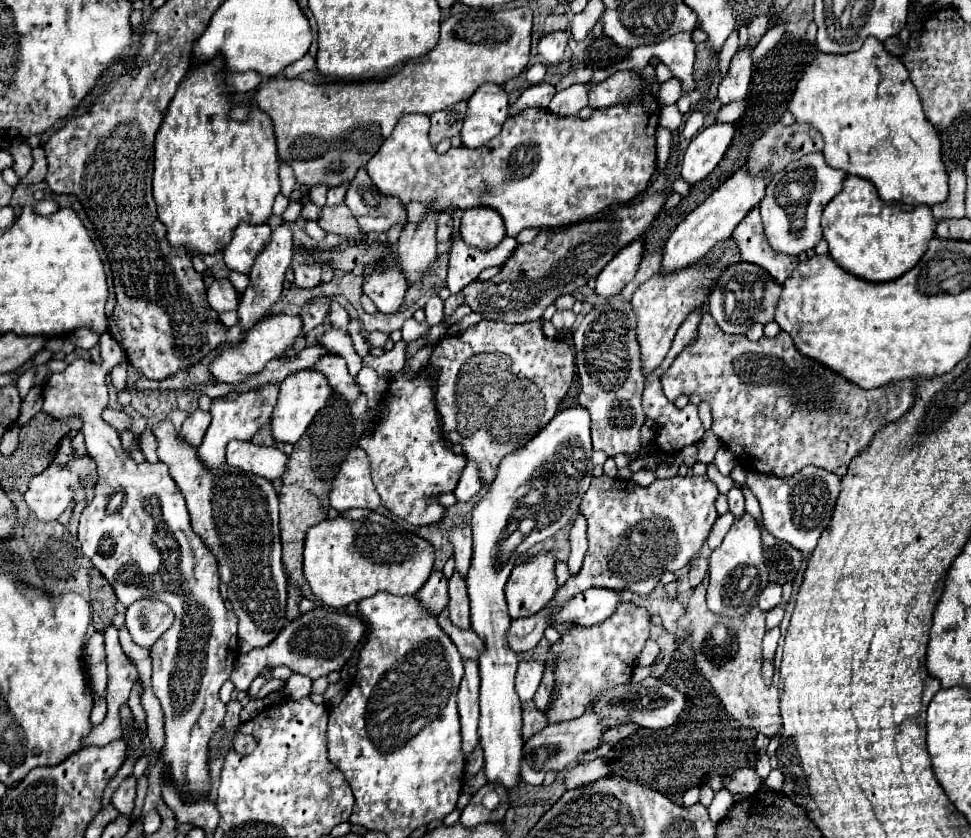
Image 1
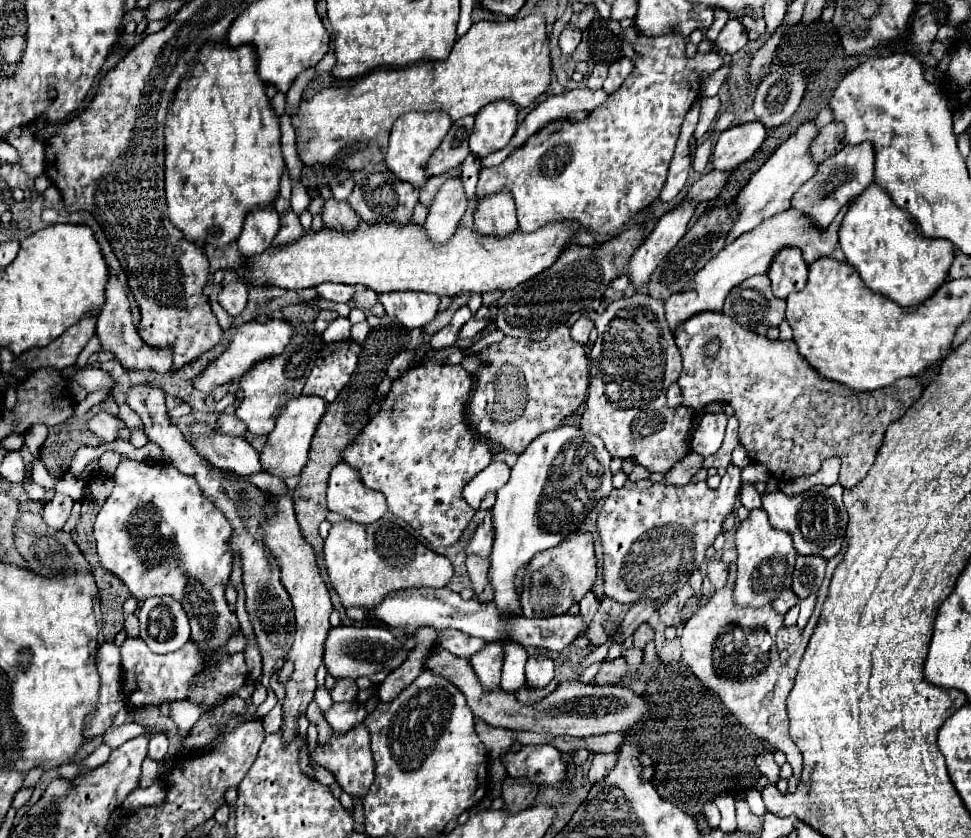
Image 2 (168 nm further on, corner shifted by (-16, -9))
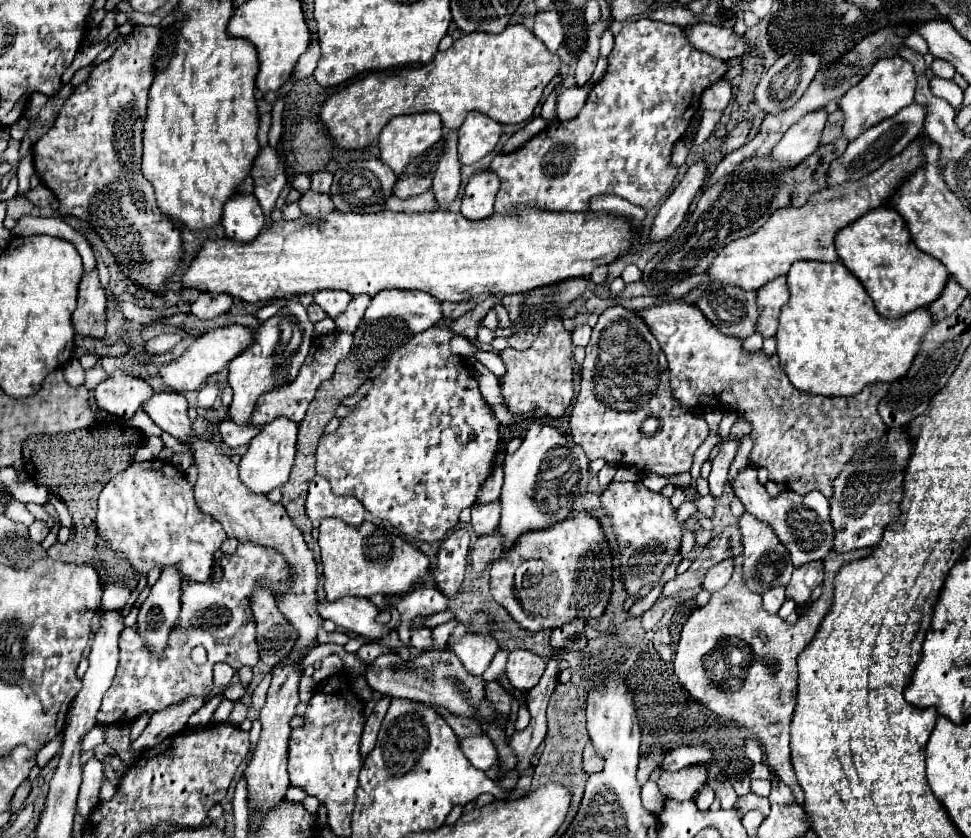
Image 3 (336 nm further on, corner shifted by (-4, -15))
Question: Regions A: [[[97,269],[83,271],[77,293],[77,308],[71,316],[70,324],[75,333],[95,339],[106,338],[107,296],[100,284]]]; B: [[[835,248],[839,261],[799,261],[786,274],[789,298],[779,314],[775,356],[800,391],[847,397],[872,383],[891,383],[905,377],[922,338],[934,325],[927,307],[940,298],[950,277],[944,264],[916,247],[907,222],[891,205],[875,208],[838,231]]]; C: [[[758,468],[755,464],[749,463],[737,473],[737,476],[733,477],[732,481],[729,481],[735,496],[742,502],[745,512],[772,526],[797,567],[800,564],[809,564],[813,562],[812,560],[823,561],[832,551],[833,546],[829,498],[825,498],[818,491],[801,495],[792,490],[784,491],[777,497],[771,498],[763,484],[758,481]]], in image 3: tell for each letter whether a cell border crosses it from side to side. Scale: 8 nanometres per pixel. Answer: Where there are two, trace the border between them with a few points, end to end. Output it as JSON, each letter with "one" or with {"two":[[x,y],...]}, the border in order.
{"A":"one","B":{"two":[[838,261],[857,278],[874,308],[884,317],[897,317],[920,306],[926,307]]},"C":"one"}

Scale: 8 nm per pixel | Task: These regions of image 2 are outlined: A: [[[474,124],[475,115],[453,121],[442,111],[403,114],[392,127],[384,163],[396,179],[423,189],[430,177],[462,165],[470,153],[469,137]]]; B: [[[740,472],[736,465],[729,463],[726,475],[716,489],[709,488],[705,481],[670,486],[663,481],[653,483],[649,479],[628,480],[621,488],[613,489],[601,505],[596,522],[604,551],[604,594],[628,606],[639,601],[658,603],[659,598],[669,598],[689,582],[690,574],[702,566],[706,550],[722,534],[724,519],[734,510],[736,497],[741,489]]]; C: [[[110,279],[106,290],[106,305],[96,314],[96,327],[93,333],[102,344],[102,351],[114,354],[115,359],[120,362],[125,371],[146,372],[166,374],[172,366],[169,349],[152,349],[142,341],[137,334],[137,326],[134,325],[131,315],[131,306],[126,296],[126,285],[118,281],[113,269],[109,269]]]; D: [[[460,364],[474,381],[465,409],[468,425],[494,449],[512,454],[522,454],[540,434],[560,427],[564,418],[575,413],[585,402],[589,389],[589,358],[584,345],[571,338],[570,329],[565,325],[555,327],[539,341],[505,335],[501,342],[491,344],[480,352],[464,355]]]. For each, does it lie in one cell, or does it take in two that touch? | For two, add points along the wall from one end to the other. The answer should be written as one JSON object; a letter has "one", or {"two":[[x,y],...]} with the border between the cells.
{"A":{"two":[[452,120],[444,137],[427,160],[426,171],[431,176]]},"B":"one","C":"one","D":"one"}

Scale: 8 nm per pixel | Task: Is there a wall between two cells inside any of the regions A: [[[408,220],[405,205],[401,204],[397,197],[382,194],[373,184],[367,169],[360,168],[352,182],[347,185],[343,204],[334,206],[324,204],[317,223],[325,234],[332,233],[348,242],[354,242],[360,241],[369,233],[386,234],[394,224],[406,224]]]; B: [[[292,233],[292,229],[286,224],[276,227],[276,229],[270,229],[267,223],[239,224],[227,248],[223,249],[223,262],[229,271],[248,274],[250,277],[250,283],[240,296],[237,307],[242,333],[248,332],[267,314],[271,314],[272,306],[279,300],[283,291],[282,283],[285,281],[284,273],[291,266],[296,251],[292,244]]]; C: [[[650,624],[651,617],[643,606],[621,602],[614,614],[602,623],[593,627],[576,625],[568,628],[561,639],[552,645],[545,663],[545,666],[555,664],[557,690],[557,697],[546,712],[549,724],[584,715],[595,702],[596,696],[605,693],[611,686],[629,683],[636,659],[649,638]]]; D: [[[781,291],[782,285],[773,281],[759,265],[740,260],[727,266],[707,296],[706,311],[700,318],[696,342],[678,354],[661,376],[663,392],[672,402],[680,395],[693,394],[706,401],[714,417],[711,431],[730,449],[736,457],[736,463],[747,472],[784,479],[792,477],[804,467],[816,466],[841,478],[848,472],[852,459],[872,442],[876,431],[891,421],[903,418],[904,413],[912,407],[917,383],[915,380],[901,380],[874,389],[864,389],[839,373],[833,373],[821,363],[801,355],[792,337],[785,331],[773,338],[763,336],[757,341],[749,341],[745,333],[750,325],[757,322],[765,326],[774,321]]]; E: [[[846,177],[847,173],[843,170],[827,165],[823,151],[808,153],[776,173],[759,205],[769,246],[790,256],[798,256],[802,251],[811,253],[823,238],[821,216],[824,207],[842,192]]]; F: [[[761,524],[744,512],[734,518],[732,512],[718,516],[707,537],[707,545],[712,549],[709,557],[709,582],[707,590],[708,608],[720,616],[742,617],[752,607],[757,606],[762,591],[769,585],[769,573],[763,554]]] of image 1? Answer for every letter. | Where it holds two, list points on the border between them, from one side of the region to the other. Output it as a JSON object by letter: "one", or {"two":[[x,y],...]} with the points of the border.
{"A":{"two":[[343,203],[358,226],[366,234]]},"B":{"two":[[272,229],[270,239],[254,258],[248,273]]},"C":"one","D":{"two":[[706,311],[725,332],[744,334]]},"E":"one","F":{"two":[[735,518],[722,540],[712,550]]}}

